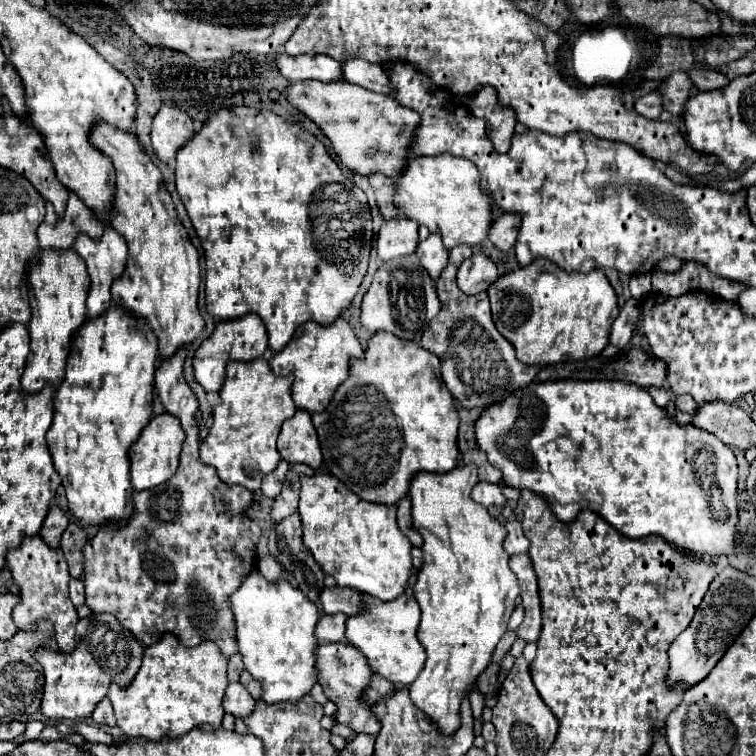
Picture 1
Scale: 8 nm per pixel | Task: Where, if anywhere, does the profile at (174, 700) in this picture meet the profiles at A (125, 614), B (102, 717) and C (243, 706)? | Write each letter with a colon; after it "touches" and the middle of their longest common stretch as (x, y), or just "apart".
A: touches (187, 645)
B: touches (113, 711)
C: touches (222, 699)

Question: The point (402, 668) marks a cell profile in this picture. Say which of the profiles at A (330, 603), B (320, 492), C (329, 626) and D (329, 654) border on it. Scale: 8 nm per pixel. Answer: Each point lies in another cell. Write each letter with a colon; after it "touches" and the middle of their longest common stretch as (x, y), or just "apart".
A: touches (360, 608)
B: touches (382, 600)
C: touches (344, 628)
D: touches (362, 653)

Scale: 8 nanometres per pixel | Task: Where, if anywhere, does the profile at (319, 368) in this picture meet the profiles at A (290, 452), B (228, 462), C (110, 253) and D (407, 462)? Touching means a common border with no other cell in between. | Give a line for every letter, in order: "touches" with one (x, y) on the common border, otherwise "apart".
A: touches (304, 409)
B: touches (291, 383)
C: apart
D: touches (341, 383)

